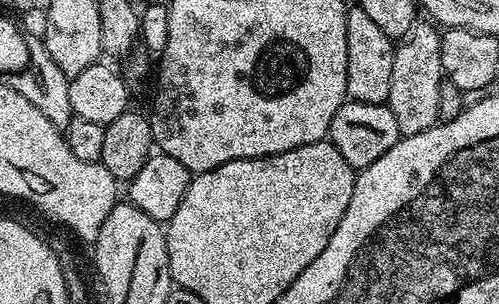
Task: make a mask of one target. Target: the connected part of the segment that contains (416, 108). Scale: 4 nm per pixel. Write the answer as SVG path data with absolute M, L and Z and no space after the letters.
M420 19L396 45L394 75L390 75L390 95L386 104L394 111L398 131L405 137L418 135L418 131L426 131L440 121L438 87L444 77L440 34L441 30L431 20Z

